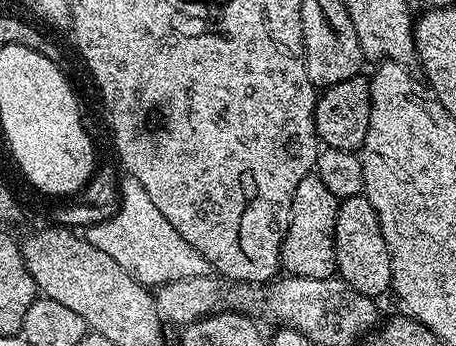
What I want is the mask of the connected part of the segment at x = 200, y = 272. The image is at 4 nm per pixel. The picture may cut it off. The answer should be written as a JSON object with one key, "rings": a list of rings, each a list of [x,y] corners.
{"rings":[[[123,176],[120,181],[120,200],[116,208],[102,222],[89,225],[84,229],[84,236],[92,247],[105,251],[111,259],[116,259],[132,279],[144,286],[157,287],[167,285],[176,279],[192,279],[205,277],[211,272],[210,264],[184,239],[180,239],[180,231],[160,215],[156,203],[148,199],[148,191],[140,187],[135,177]]]}

